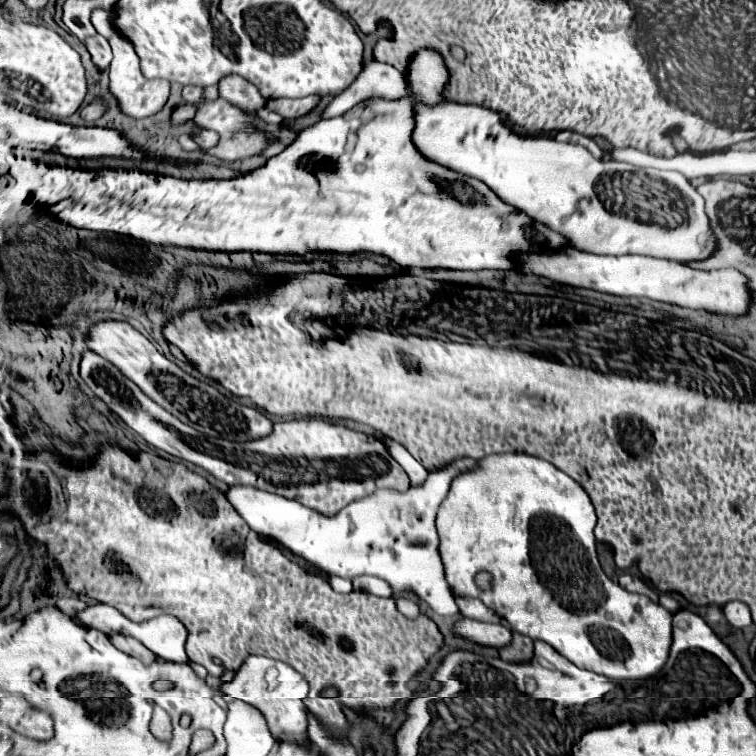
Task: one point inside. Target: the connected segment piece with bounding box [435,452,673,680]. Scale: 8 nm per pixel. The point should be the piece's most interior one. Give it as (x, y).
(520, 518)

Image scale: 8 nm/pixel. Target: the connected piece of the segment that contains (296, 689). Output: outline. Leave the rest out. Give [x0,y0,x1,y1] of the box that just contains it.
[221,656,309,744]

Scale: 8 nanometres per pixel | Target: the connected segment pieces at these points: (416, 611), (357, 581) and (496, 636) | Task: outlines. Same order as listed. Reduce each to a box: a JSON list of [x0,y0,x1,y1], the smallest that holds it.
[[396,596,420,618],[353,576,393,598],[455,618,511,646]]

